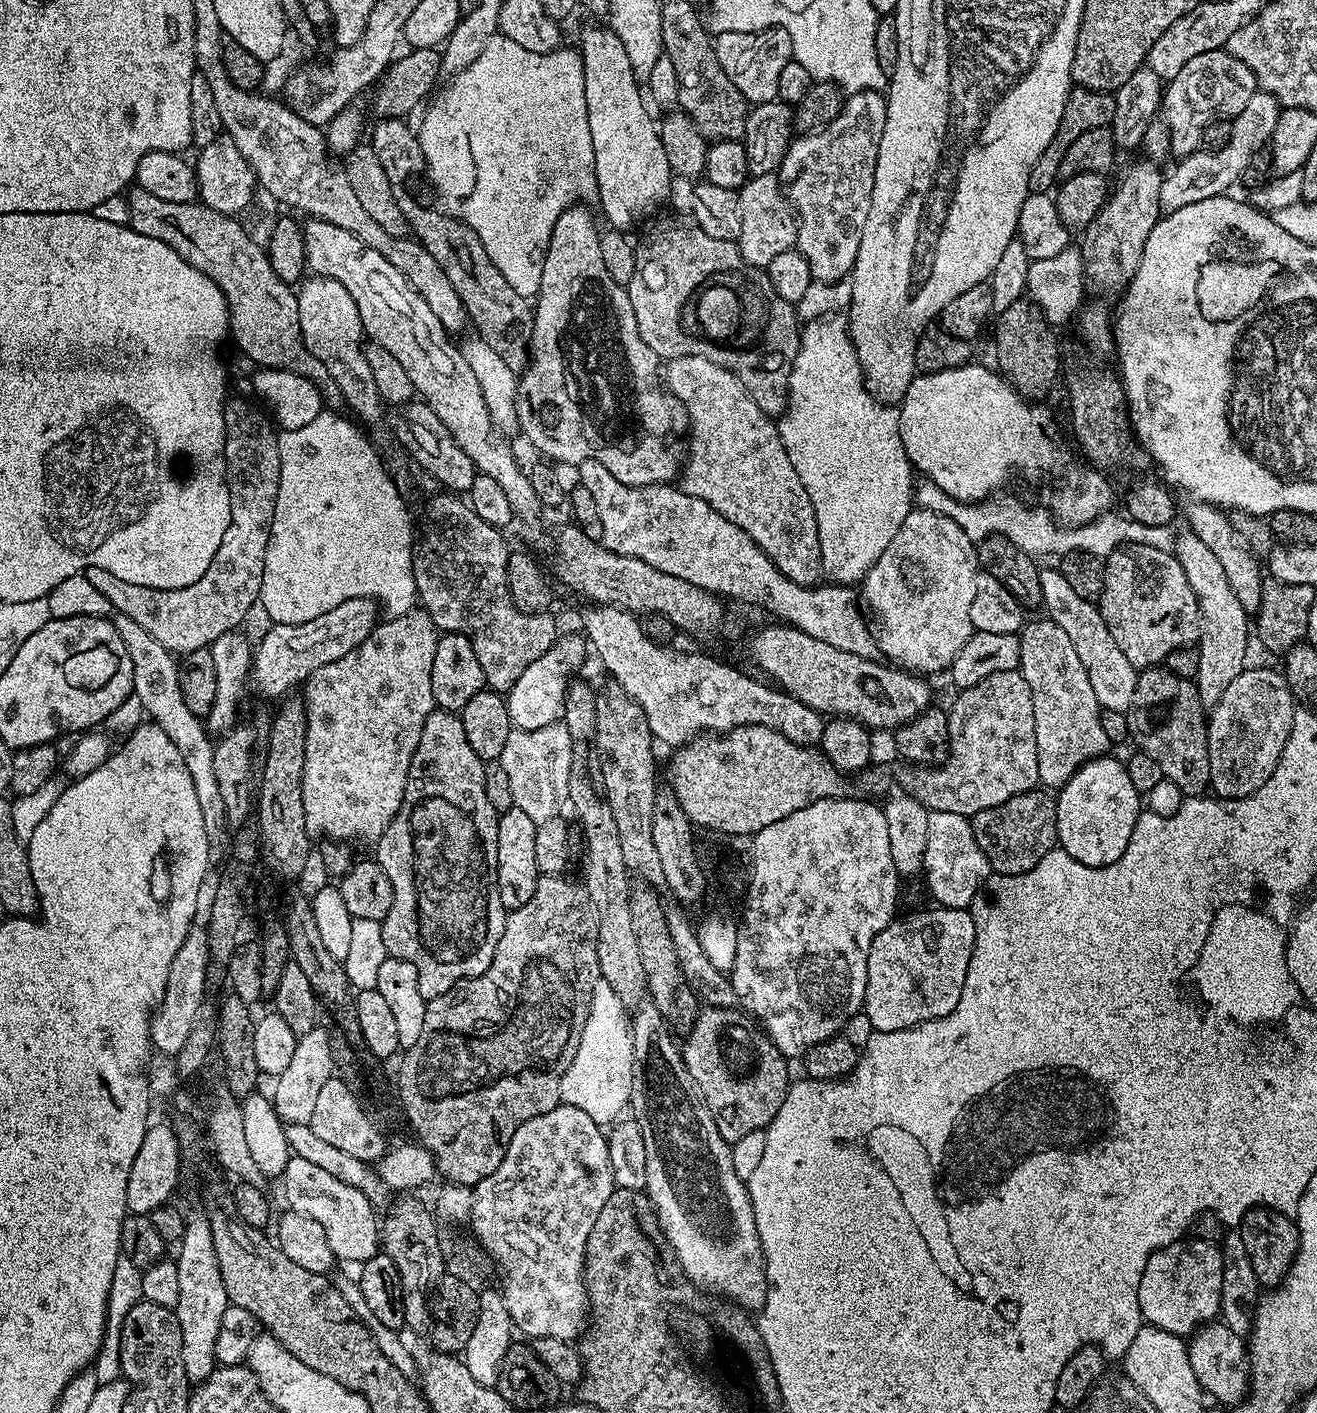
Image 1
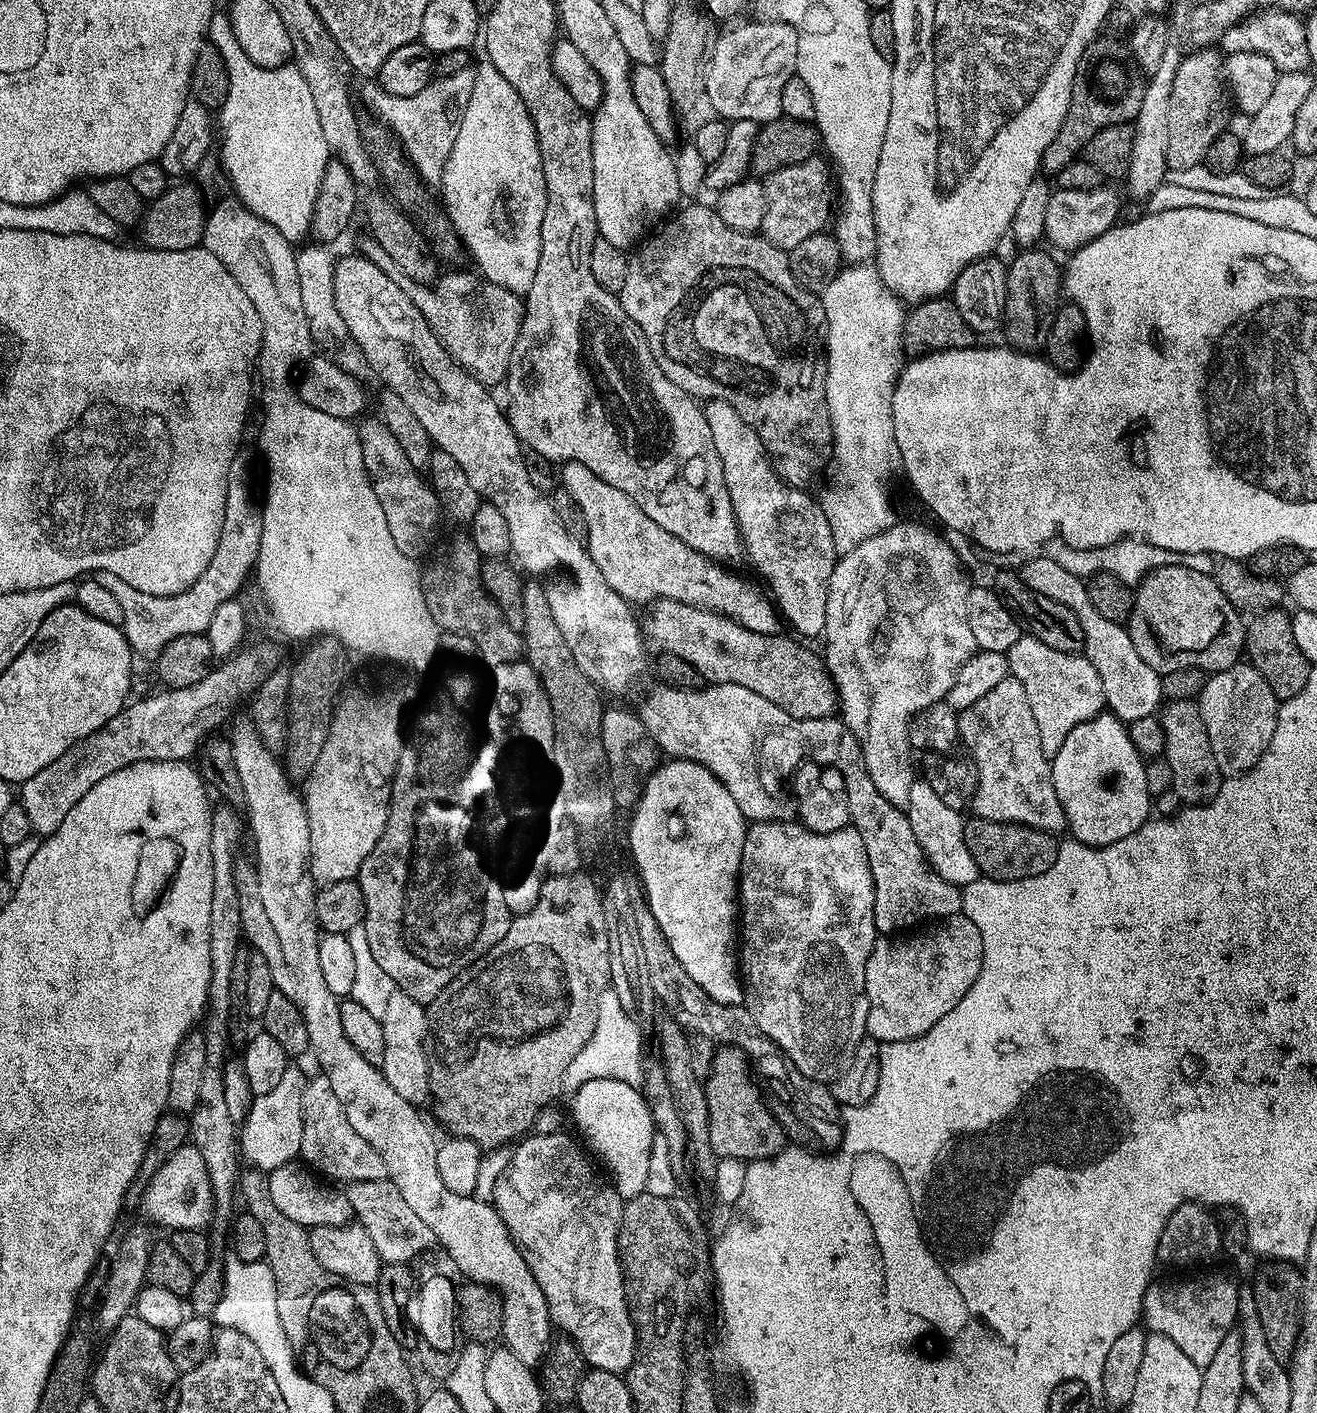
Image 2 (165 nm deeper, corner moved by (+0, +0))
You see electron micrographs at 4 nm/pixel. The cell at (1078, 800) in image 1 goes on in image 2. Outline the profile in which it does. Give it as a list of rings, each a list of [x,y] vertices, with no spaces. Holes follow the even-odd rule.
[[[1105,710],[1100,715],[1074,726],[1070,734],[1066,734],[1066,742],[1062,742],[1062,750],[1051,757],[1052,781],[1058,794],[1058,802],[1062,802],[1064,816],[1068,820],[1067,831],[1071,839],[1082,842],[1091,848],[1105,848],[1108,844],[1118,842],[1122,838],[1132,836],[1150,819],[1153,797],[1148,794],[1146,786],[1145,757],[1130,742],[1128,724]]]

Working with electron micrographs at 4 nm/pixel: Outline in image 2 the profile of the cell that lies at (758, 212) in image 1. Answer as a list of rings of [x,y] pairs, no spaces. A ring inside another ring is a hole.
[[[819,155],[811,156],[806,162],[798,162],[794,166],[779,168],[776,172],[771,172],[763,181],[764,193],[766,194],[766,214],[762,214],[759,235],[770,241],[781,250],[791,250],[798,246],[805,238],[810,238],[810,234],[821,231],[825,227],[824,223],[829,223],[834,212],[834,192],[828,189],[830,184],[830,168],[820,161]]]

